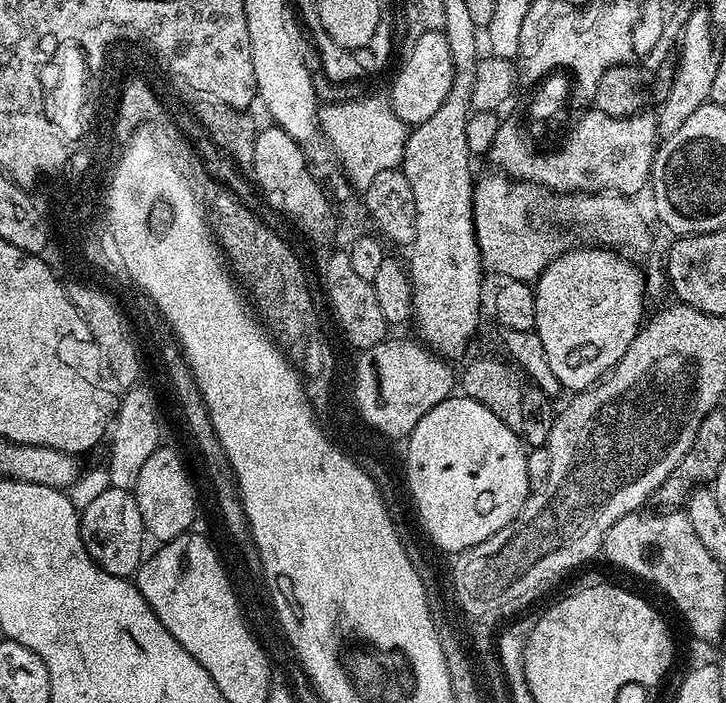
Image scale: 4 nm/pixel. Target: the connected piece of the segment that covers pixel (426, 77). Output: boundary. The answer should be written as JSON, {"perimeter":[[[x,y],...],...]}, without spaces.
{"perimeter":[[[421,31],[421,36],[412,44],[412,53],[404,60],[396,81],[392,84],[392,100],[390,107],[403,124],[415,126],[426,122],[438,106],[446,98],[446,94],[452,85],[455,64],[452,63],[452,51],[446,42],[443,31]]]}

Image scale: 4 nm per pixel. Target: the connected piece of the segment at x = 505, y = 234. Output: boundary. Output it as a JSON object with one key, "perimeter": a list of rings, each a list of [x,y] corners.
{"perimeter":[[[491,170],[484,177],[475,181],[472,189],[472,221],[476,231],[476,241],[480,251],[480,263],[484,265],[489,273],[497,272],[504,280],[522,280],[535,282],[539,276],[544,274],[546,266],[555,257],[561,256],[571,248],[581,246],[607,246],[613,250],[624,250],[628,248],[644,248],[648,244],[648,224],[644,221],[642,213],[636,209],[636,200],[627,196],[621,196],[618,192],[554,192],[551,188],[543,188],[541,184],[532,184],[528,180],[514,180],[511,176],[501,174],[499,171]]]}

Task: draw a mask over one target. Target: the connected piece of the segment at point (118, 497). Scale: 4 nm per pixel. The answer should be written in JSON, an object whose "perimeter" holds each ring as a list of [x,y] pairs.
{"perimeter":[[[107,488],[95,502],[90,502],[90,506],[80,512],[80,537],[90,558],[99,568],[106,570],[106,574],[135,577],[146,556],[146,533],[135,495],[127,488]]]}

